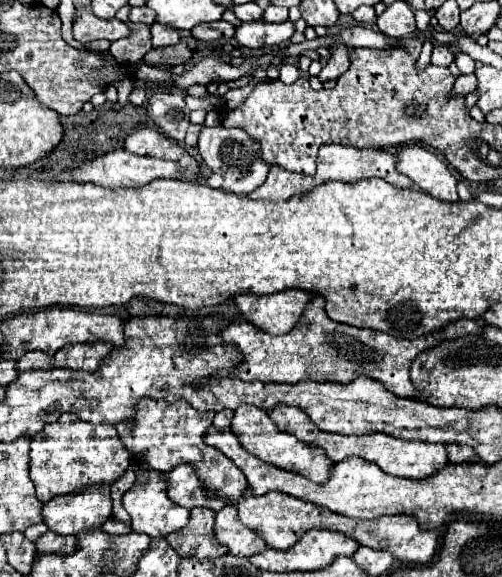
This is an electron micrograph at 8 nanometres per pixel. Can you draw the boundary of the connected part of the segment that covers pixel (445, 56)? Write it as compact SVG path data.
M436 44L434 52L432 52L432 64L434 66L450 66L452 62L454 62L452 48L448 48L444 44Z

